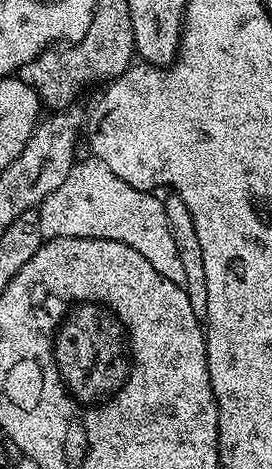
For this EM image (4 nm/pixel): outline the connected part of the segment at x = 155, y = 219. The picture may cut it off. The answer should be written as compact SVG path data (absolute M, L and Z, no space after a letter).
M93 158L79 159L68 170L68 178L64 178L64 183L52 190L48 201L50 208L50 220L48 216L48 227L45 229L44 236L46 240L55 240L63 236L64 238L104 238L112 242L124 242L124 246L132 246L136 254L144 254L152 266L164 278L172 282L184 285L184 269L180 262L180 253L176 251L176 242L172 238L172 230L168 230L168 214L166 205L161 199L157 200L154 192L141 192L136 190L136 186L128 186L124 178L112 174L104 162Z

